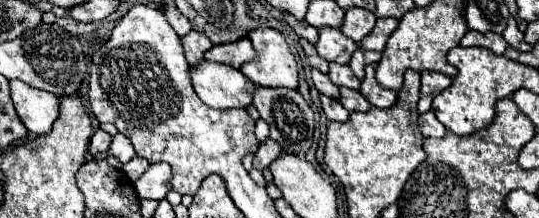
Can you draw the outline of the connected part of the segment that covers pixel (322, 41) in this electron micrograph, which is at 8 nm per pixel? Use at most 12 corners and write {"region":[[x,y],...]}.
{"region":[[335,27],[319,29],[317,53],[349,63],[359,47]]}

